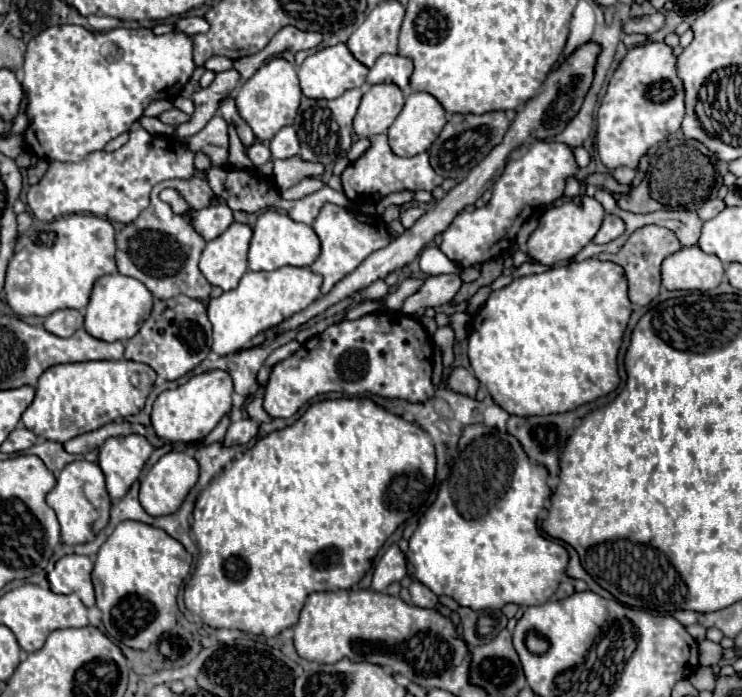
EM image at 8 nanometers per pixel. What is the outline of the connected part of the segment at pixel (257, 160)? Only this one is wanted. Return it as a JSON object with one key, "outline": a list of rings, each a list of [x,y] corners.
{"outline":[[[254,141],[254,143],[248,147],[248,159],[250,159],[256,167],[262,167],[262,165],[270,159],[270,149],[268,149],[268,145]]]}

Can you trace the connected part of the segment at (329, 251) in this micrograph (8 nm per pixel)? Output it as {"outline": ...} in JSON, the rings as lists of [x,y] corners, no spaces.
{"outline":[[[326,203],[318,217],[314,219],[312,229],[316,231],[320,243],[322,243],[322,251],[318,255],[318,259],[310,265],[310,269],[318,275],[324,277],[322,283],[322,293],[326,295],[342,277],[346,277],[348,273],[352,273],[370,253],[386,247],[390,243],[390,235],[384,227],[384,223],[368,219],[366,215],[358,213],[358,211],[350,211],[346,207],[338,207],[332,203]]]}

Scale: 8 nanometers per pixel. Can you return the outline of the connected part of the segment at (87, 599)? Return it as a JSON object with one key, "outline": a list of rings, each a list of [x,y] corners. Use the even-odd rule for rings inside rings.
{"outline":[[[66,555],[48,574],[50,588],[57,594],[76,593],[86,607],[94,605],[92,561],[86,555]]]}

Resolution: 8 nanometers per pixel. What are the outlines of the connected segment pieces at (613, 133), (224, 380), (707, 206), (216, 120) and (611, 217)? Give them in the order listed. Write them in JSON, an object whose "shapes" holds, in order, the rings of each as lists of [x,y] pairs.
{"shapes":[[[[646,43],[640,47],[628,49],[626,57],[614,71],[606,95],[602,99],[602,105],[598,109],[598,131],[596,131],[596,147],[602,163],[614,171],[616,167],[630,167],[636,169],[640,159],[648,153],[652,145],[666,139],[668,135],[676,133],[684,119],[684,85],[676,71],[676,55],[672,47],[666,43]]],[[[216,369],[202,375],[194,375],[188,383],[158,395],[152,407],[152,427],[160,439],[172,443],[200,441],[232,409],[232,393],[234,393],[234,385],[226,371]]],[[[714,197],[714,199],[710,199],[710,201],[706,201],[702,207],[700,207],[700,211],[698,211],[698,215],[700,215],[700,219],[702,221],[708,221],[708,219],[712,219],[712,217],[716,217],[722,209],[726,207],[726,203],[722,201],[722,199],[718,199],[718,197]]],[[[214,115],[202,131],[188,137],[184,143],[194,153],[204,151],[206,155],[210,155],[214,165],[226,165],[230,143],[228,143],[228,129],[224,117]]],[[[606,213],[604,223],[602,223],[600,231],[596,233],[596,239],[594,239],[594,241],[596,241],[598,245],[610,243],[610,241],[618,239],[618,237],[624,233],[624,229],[626,229],[626,223],[624,223],[618,215],[614,215],[614,213]]]]}

